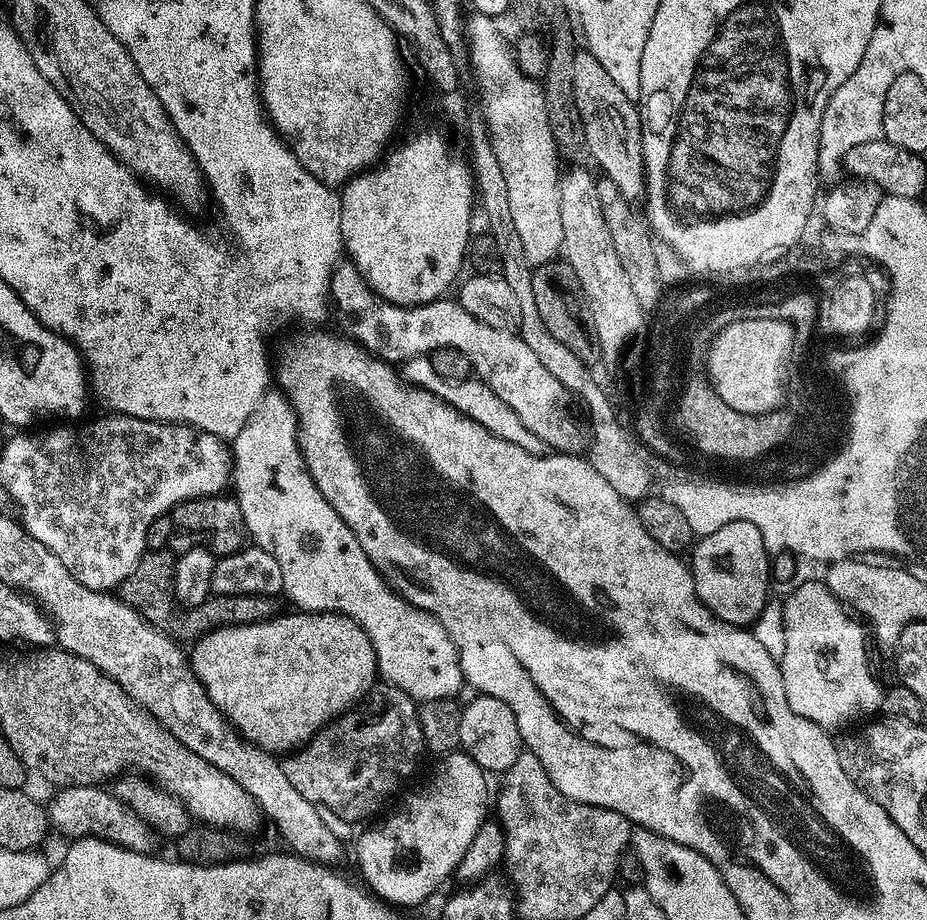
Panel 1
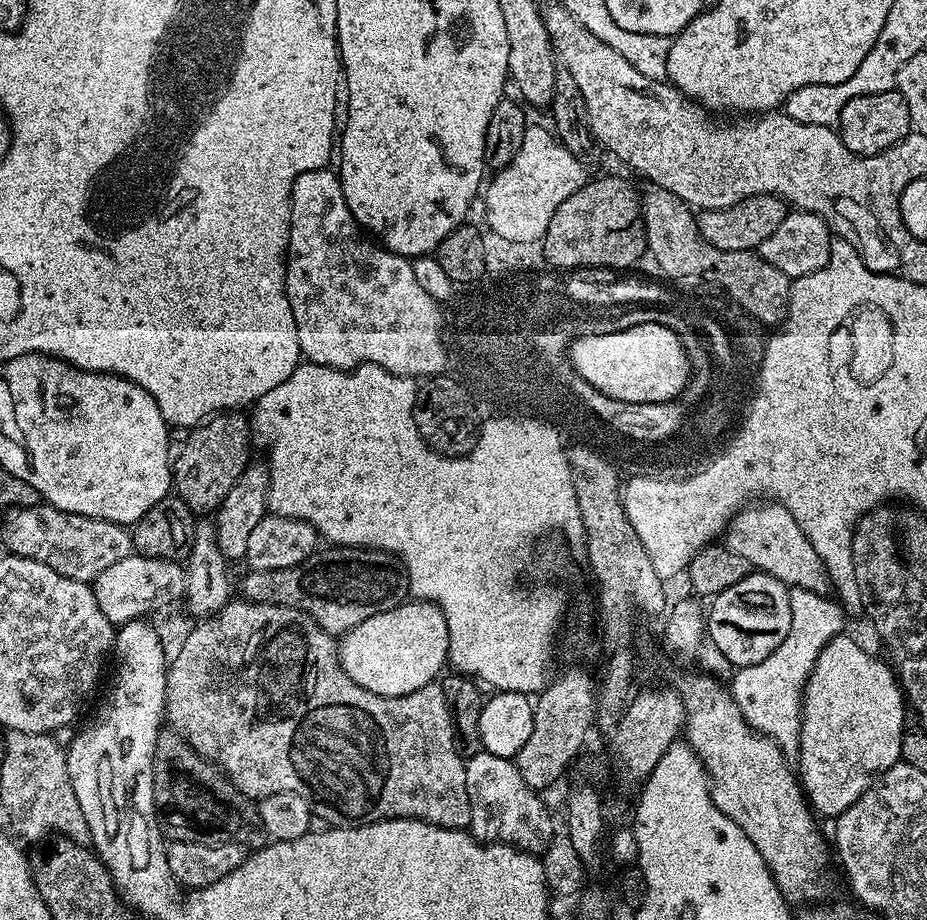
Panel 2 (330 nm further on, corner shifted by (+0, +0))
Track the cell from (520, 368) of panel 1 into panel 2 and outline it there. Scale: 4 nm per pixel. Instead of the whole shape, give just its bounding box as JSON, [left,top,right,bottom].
[284,167,450,378]

